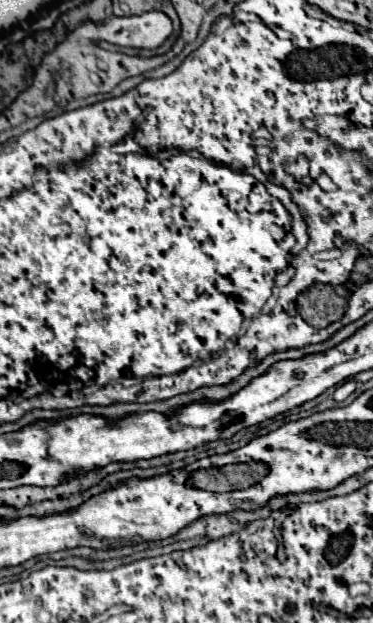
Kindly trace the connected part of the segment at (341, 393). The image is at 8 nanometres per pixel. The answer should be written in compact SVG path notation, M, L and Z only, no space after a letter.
M347 380L347 382L343 382L341 386L337 386L333 398L335 398L337 402L341 402L341 400L345 400L349 394L353 394L355 388L357 388L357 382L355 382L355 380Z

